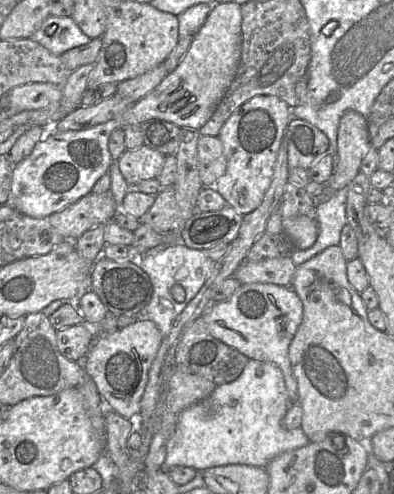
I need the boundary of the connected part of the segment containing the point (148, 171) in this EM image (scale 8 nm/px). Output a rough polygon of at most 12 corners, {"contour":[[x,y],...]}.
{"contour":[[142,145],[117,163],[130,186],[155,179],[166,156]]}

